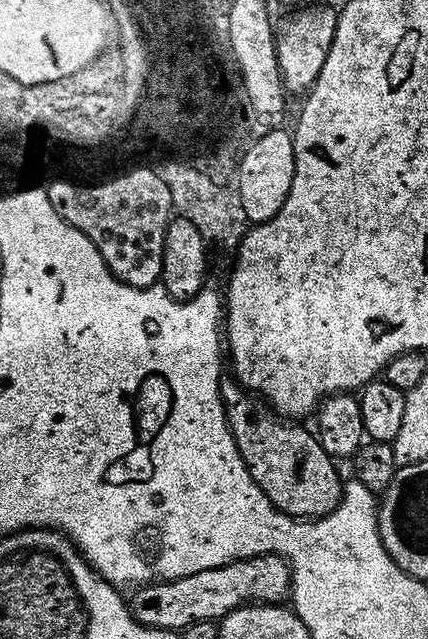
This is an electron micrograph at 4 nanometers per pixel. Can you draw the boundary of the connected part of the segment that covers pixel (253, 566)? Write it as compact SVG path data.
M269 555L269 556L263 556L261 559L255 559L255 560L247 560L241 564L235 564L227 567L218 567L216 571L212 571L210 575L206 575L205 573L205 579L197 579L197 587L201 587L201 599L193 599L193 603L189 603L189 615L212 615L212 617L215 619L215 621L220 620L222 617L225 617L228 615L228 612L226 610L226 607L231 608L232 611L236 610L237 608L242 608L246 605L277 605L282 602L281 599L290 594L291 591L291 571L288 566L285 567L283 564L280 563L282 561L278 556L276 555Z

